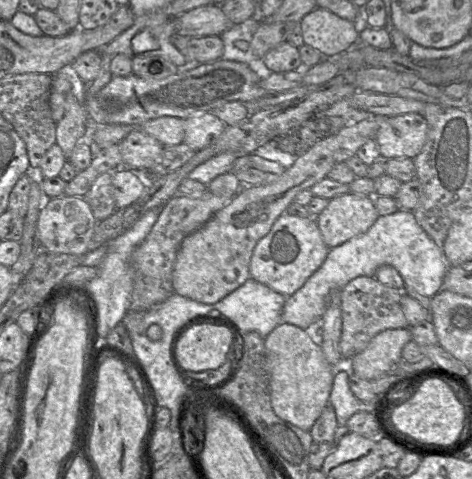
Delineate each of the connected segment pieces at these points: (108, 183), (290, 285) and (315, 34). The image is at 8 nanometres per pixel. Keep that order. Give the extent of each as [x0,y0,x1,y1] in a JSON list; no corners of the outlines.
[[84,172,116,221],[249,212,329,297],[299,7,359,57]]

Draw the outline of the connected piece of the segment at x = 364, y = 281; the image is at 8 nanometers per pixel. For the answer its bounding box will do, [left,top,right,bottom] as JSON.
[339,276,409,360]

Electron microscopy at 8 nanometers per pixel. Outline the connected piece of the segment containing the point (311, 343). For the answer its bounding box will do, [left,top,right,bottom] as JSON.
[265,322,336,431]

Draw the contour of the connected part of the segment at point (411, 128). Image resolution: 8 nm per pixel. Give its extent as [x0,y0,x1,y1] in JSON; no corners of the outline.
[375,113,428,159]

